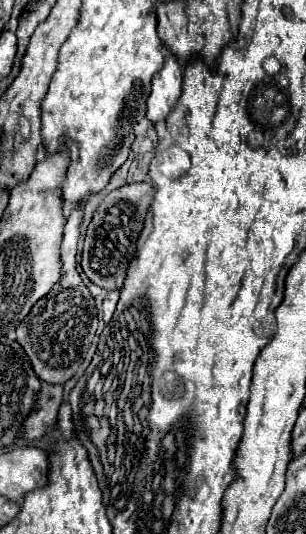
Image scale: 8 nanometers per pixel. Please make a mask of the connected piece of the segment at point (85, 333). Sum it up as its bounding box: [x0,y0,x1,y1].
[16,207,98,385]

